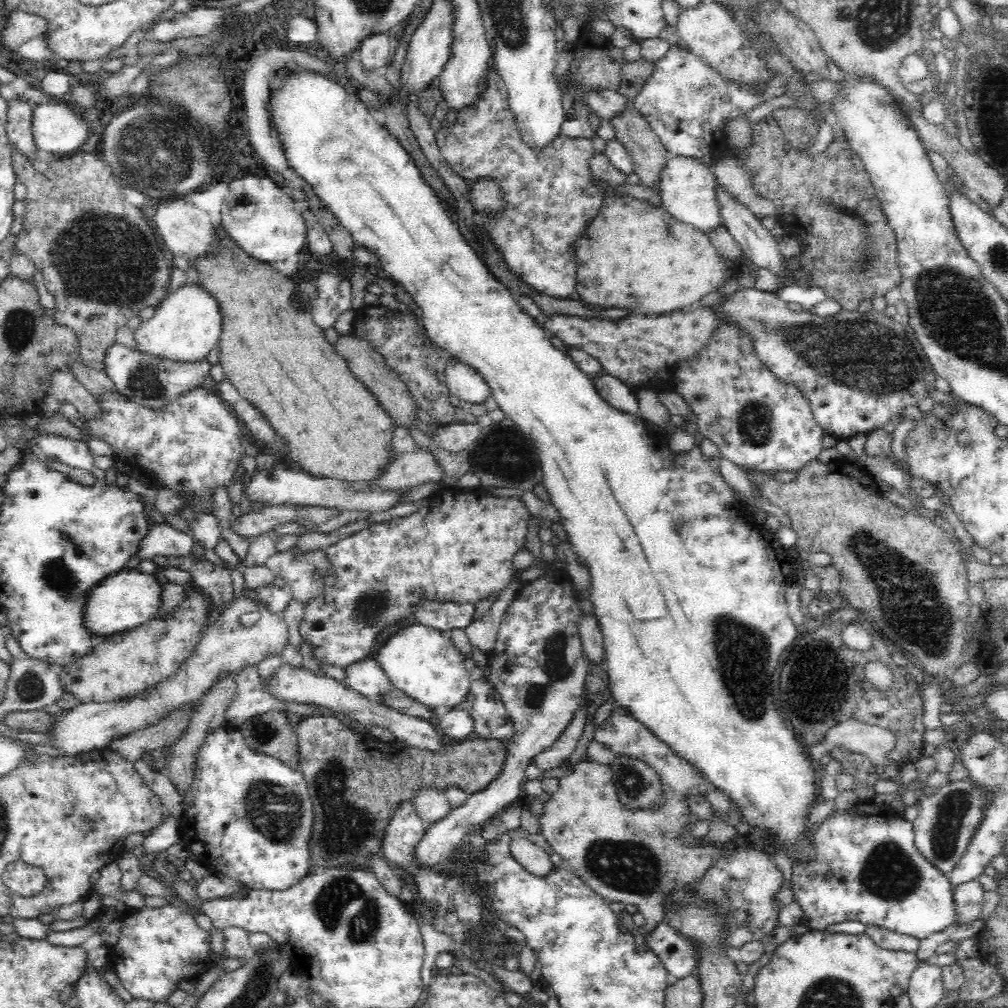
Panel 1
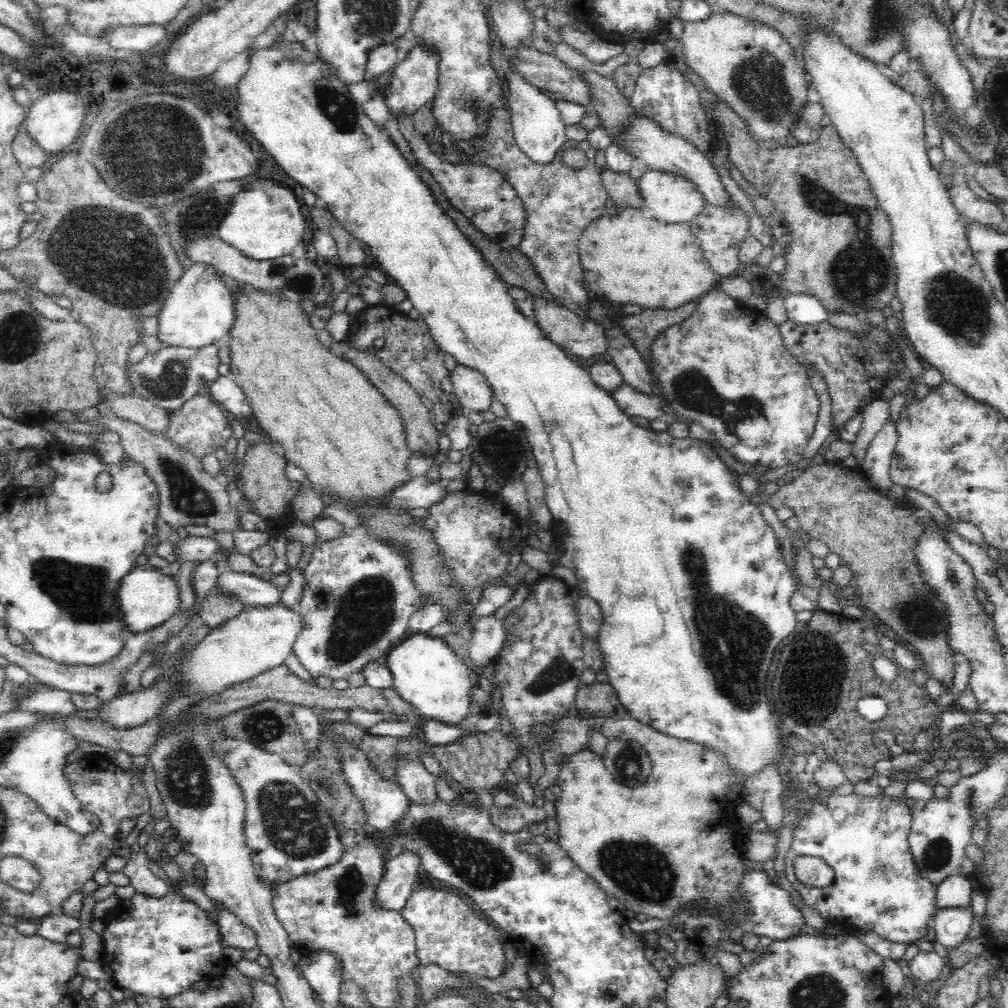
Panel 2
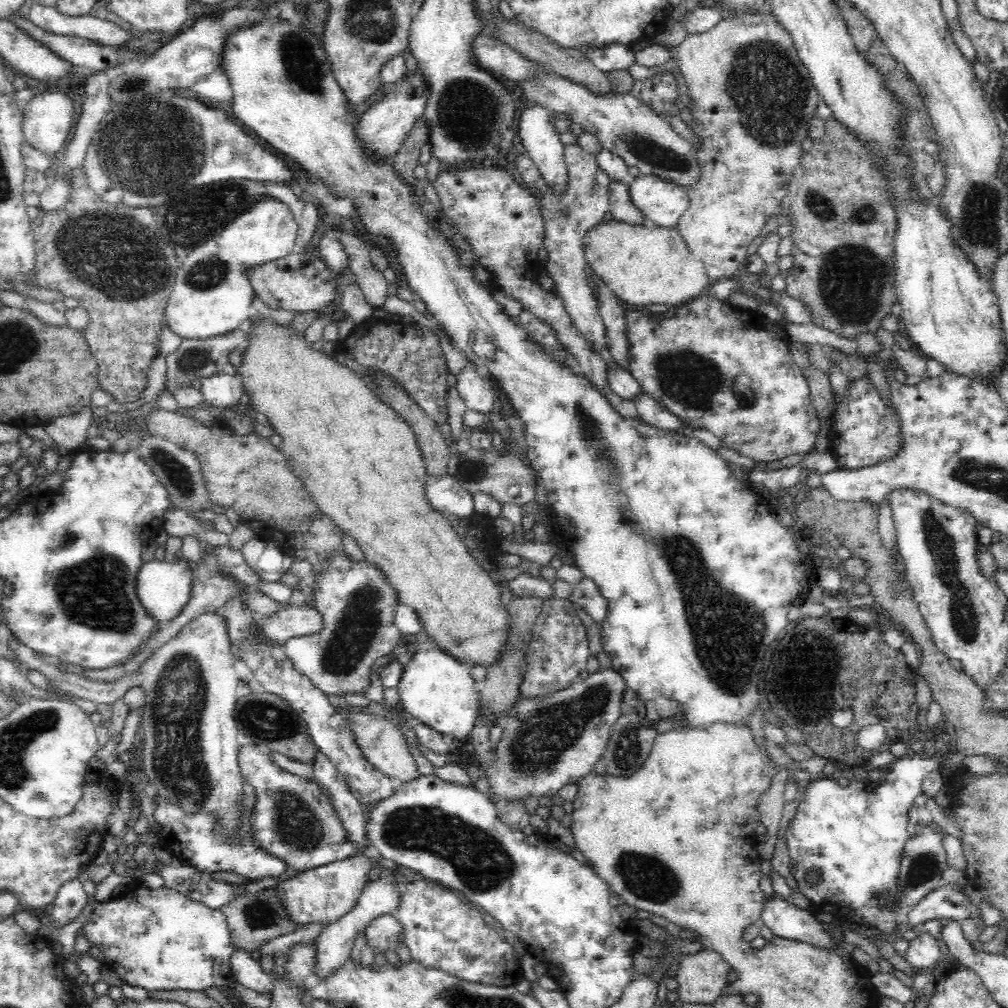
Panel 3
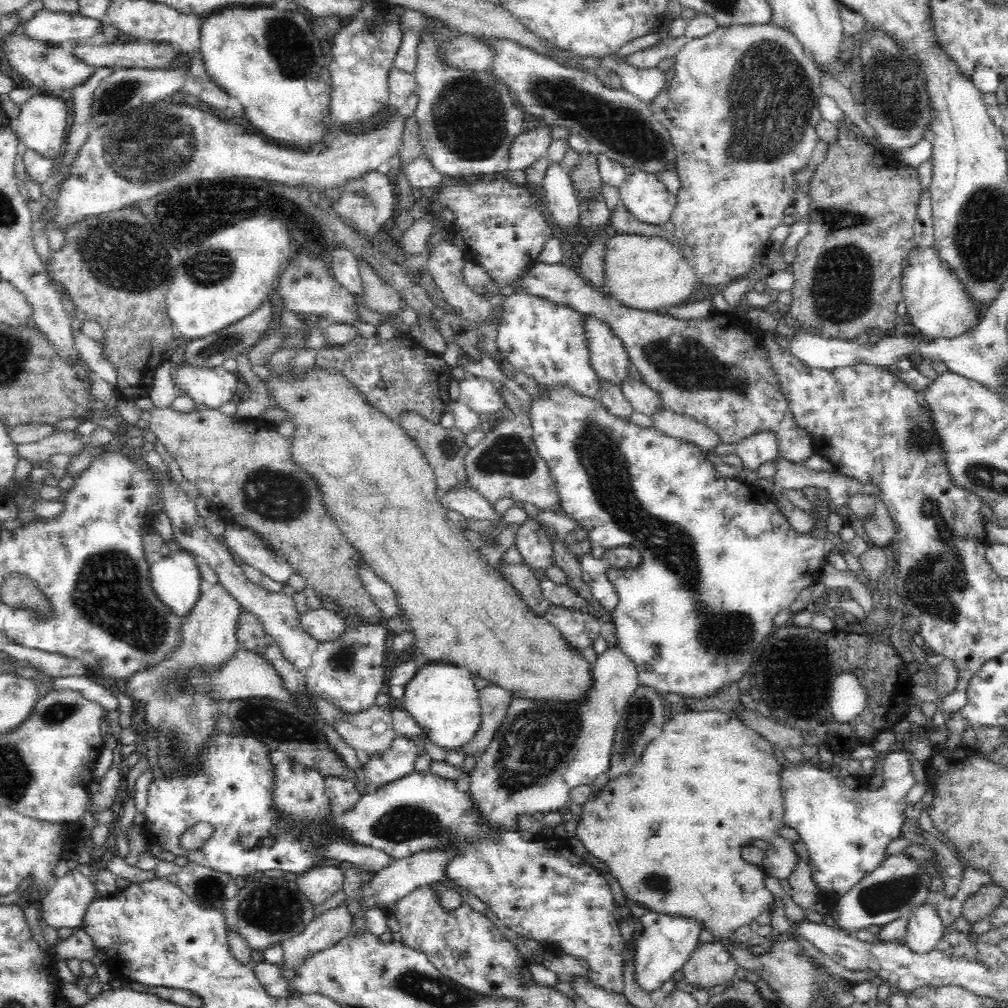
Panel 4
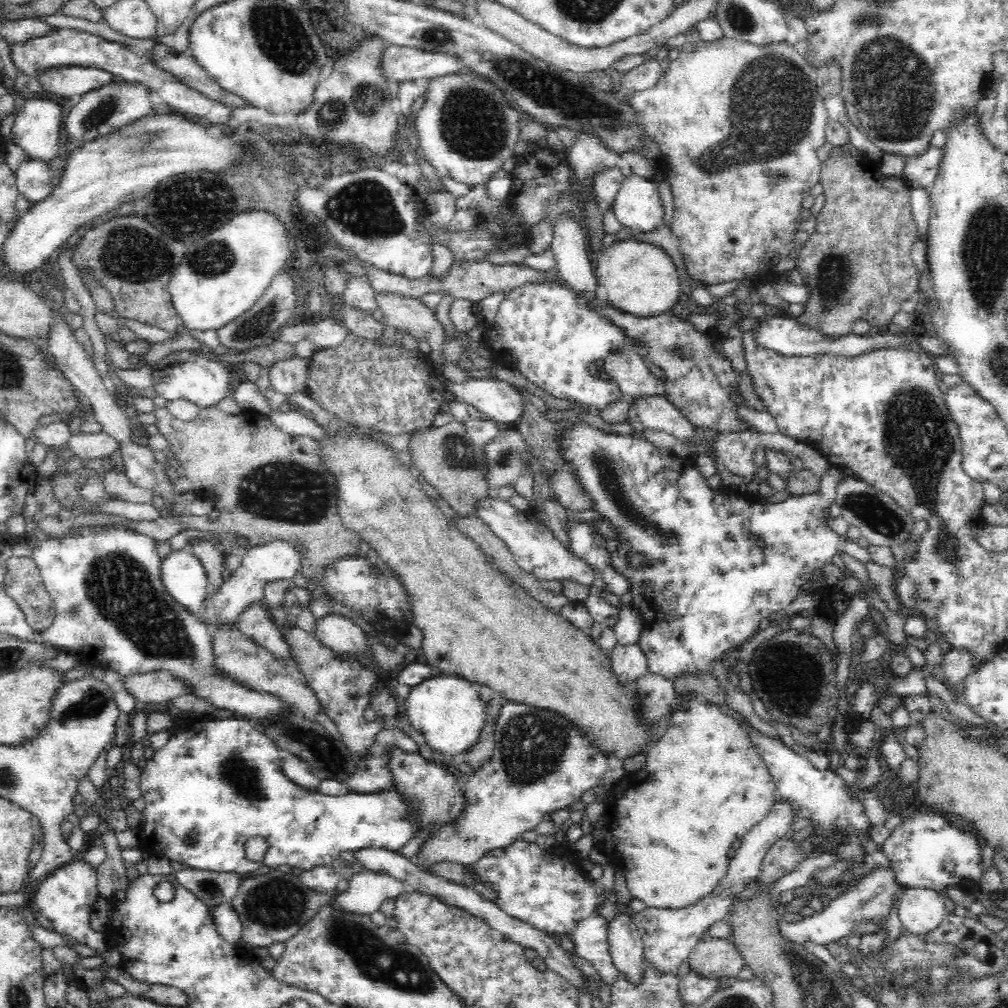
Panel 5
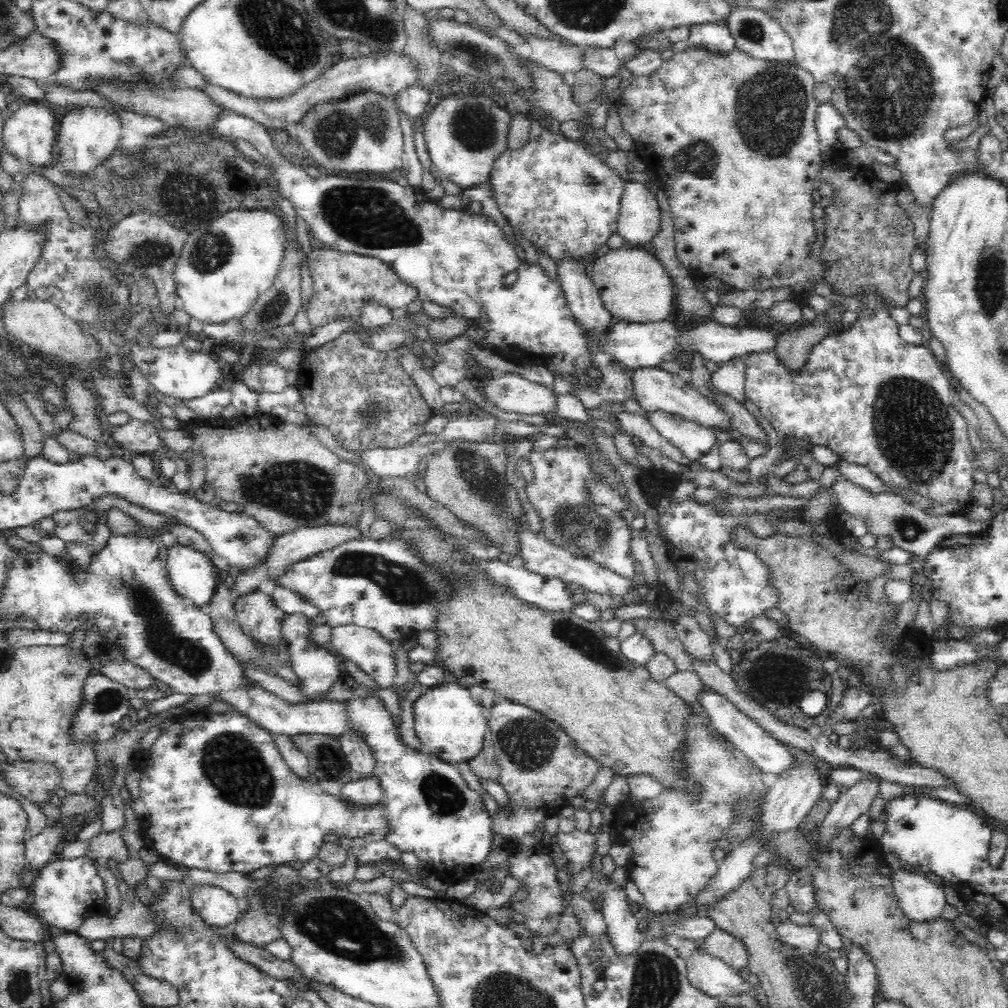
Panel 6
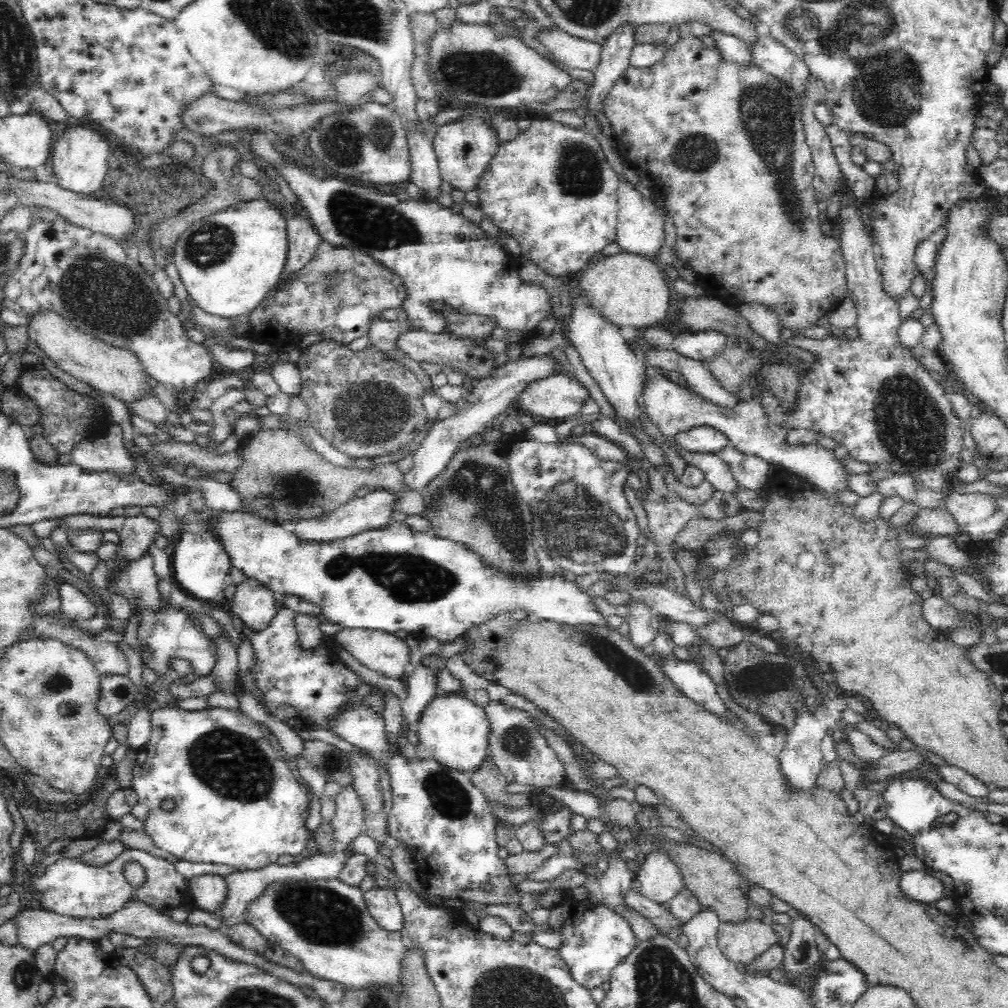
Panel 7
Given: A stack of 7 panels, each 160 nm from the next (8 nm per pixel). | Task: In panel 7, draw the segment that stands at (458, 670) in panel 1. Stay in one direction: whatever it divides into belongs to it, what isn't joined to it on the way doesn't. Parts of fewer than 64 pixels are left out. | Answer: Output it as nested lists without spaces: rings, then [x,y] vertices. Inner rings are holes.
[[[460,694],[437,696],[420,716],[416,730],[419,738],[417,756],[437,760],[444,768],[471,776],[486,759],[489,728],[485,710],[473,701],[473,697]]]

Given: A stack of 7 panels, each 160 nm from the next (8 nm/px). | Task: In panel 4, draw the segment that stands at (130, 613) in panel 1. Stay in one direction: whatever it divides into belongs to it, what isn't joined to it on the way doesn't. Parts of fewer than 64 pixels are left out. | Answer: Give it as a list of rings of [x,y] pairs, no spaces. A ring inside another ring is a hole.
[[[186,550],[150,560],[150,583],[154,593],[175,615],[186,617],[200,599],[202,577],[198,562]]]

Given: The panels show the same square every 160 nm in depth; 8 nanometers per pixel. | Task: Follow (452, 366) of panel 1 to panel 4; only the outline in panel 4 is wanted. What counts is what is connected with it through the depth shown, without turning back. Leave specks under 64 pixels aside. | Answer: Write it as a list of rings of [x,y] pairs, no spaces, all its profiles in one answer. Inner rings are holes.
[[[466,373],[459,384],[461,400],[464,400],[476,414],[488,418],[493,417],[494,414],[500,414],[506,408],[506,404],[504,404],[497,389],[488,380],[470,373]]]

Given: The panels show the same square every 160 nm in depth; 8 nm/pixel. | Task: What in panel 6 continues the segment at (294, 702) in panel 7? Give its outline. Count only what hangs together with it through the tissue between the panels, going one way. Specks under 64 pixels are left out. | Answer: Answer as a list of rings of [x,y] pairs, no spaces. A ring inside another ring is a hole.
[[[302,613],[285,614],[280,625],[280,634],[277,643],[262,643],[262,640],[251,638],[252,644],[263,652],[266,656],[270,654],[279,654],[285,650],[289,655],[289,664],[298,678],[298,692],[304,698],[304,703],[312,703],[315,700],[322,701],[322,698],[332,690],[334,682],[338,682],[343,676],[343,672],[339,667],[339,660],[332,651],[328,654],[328,647],[316,646],[307,641],[306,629],[310,626],[310,619]]]

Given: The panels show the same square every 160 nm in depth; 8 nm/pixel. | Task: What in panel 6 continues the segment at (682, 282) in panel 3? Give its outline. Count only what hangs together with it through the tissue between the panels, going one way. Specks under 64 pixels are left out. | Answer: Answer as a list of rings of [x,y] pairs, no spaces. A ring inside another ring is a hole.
[[[628,246],[610,250],[599,257],[589,277],[596,287],[603,307],[618,323],[650,323],[666,321],[674,309],[674,289],[663,264],[645,248]]]

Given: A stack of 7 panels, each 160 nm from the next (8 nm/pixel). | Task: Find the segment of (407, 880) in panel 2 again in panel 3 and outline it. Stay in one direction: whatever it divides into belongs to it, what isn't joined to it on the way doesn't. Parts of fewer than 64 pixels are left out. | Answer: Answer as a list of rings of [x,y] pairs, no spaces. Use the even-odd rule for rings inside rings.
[[[384,865],[379,868],[372,879],[363,886],[361,895],[357,898],[356,906],[345,915],[338,917],[337,920],[326,924],[320,936],[316,938],[316,976],[324,976],[332,972],[337,966],[340,966],[346,959],[350,959],[354,938],[358,932],[362,932],[368,926],[368,923],[377,916],[395,914],[398,906],[399,896],[402,888],[398,885],[400,878],[400,869],[392,865]]]

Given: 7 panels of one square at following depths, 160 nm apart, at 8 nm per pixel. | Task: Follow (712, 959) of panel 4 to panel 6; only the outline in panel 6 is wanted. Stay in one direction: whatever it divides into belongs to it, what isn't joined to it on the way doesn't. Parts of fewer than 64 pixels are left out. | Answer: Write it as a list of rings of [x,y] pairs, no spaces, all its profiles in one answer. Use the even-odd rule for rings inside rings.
[[[716,927],[703,940],[702,946],[710,955],[722,959],[732,968],[746,971],[749,960],[748,949],[745,948],[743,941],[732,933]]]

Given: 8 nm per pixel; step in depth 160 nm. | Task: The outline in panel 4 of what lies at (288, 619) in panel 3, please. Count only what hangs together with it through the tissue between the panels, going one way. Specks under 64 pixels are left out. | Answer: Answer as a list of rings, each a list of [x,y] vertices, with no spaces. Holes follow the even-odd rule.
[[[327,609],[309,610],[299,614],[300,626],[321,643],[334,642],[348,630],[347,619]]]

